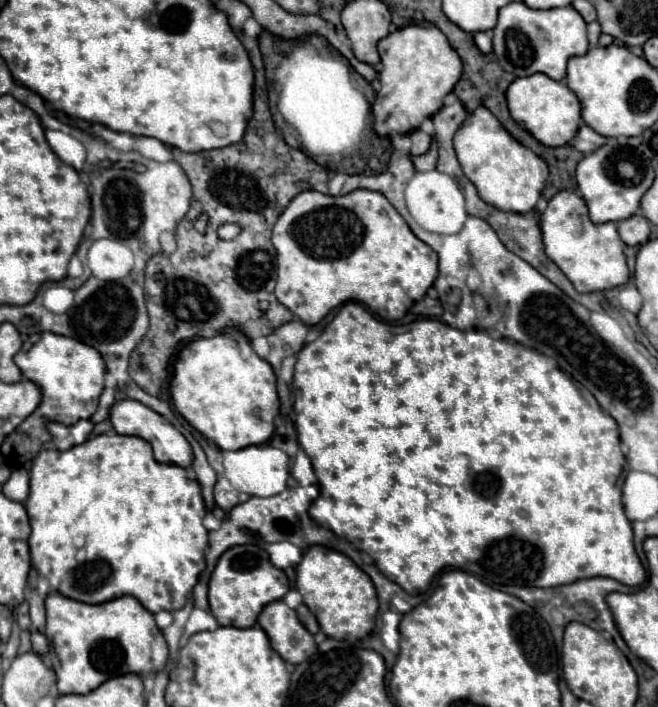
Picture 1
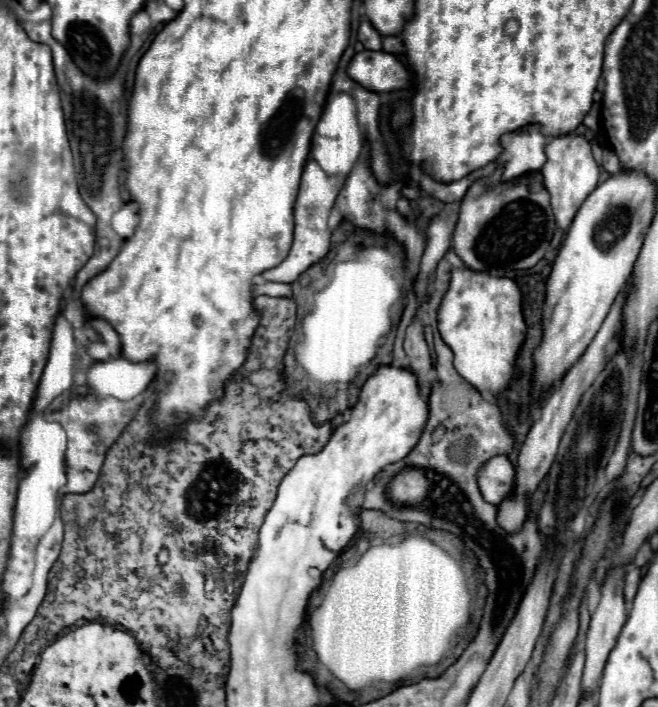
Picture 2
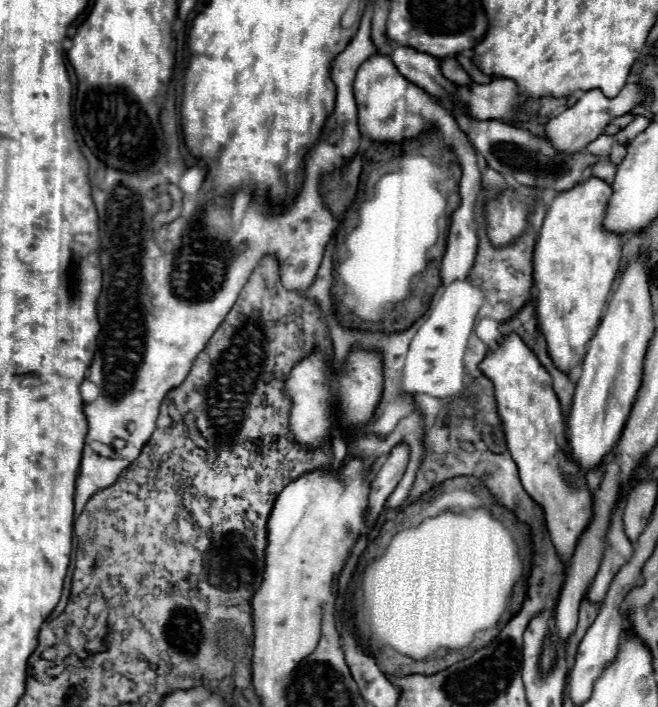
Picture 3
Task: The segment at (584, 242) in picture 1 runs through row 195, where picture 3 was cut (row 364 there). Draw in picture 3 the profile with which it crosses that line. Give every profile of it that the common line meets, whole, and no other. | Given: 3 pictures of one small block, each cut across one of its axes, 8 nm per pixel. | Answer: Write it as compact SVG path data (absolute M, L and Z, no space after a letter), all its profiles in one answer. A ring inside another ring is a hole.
M594 176L572 186L570 190L560 192L546 212L546 218L544 218L544 224L540 230L540 238L538 238L538 246L536 246L534 258L532 258L536 318L538 318L542 334L546 336L550 358L566 374L582 360L584 348L586 348L588 340L594 336L594 330L598 326L598 320L602 316L606 300L610 296L614 276L618 272L618 264L620 264L618 250L622 250L622 242L626 240L622 236L620 238L614 236L612 232L606 232L602 228L606 200L610 200L610 184L600 178L594 178Z

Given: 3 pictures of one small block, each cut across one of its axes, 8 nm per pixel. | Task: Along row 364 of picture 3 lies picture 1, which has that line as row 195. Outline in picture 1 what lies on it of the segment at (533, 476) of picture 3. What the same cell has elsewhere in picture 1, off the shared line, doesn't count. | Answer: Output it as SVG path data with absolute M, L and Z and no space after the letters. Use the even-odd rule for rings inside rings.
M480 106L472 112L470 120L456 132L454 148L466 178L476 186L484 202L514 214L536 210L548 180L548 166L530 148L512 138L488 108Z

